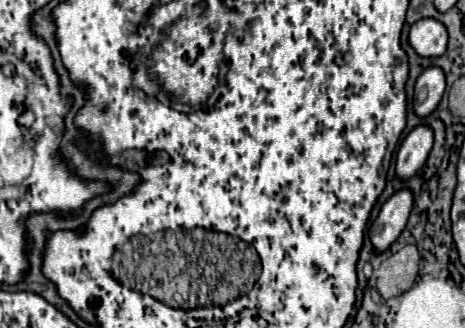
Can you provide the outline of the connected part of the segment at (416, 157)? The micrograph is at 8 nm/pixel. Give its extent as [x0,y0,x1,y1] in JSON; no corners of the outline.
[396,124,434,178]

